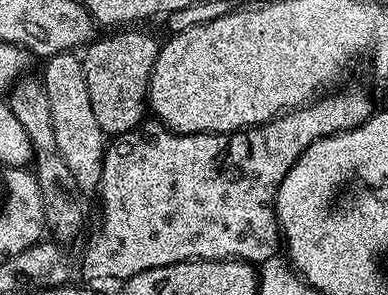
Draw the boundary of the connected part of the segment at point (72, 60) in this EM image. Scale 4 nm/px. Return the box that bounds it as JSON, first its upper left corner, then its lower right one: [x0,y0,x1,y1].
[43,52,107,194]

